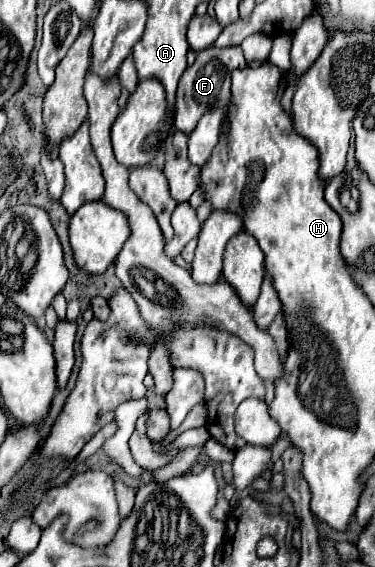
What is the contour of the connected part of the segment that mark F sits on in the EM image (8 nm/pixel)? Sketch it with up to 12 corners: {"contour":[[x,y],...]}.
{"contour":[[240,47],[200,51],[180,79],[174,127],[190,135],[230,101]]}

